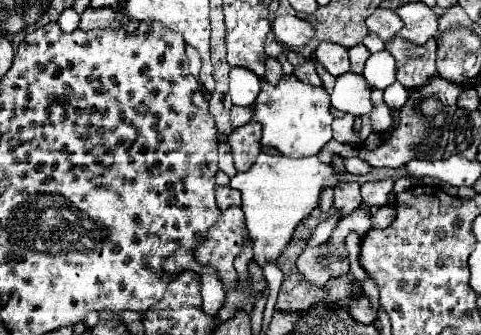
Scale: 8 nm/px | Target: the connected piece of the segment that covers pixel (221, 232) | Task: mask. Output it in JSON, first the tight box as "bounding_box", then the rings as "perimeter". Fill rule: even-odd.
{"bounding_box":[196,206,244,290],"perimeter":[[[232,206],[230,210],[222,212],[218,224],[214,224],[212,230],[206,234],[204,244],[196,248],[196,258],[200,260],[200,264],[212,264],[214,268],[218,268],[226,290],[232,290],[238,280],[232,262],[240,254],[240,246],[244,240],[244,212],[240,206]]]}

